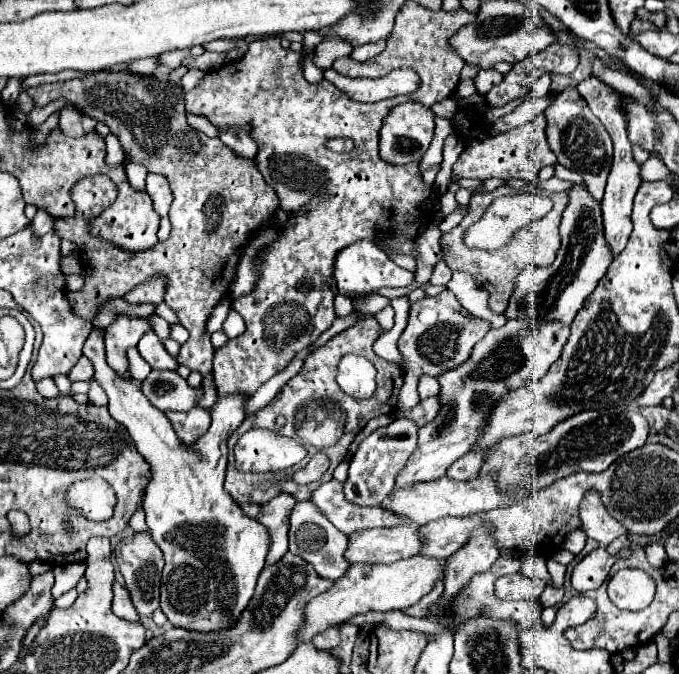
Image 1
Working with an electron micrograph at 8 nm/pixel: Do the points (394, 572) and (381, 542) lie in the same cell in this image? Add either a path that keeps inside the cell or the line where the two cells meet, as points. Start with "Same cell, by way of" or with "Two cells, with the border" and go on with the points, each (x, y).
Two cells, with the border (348, 566), (354, 566), (357, 563), (361, 565), (389, 564), (418, 554)

